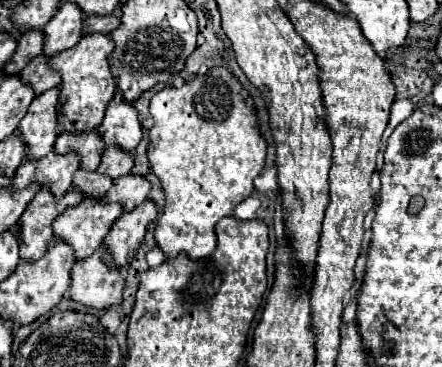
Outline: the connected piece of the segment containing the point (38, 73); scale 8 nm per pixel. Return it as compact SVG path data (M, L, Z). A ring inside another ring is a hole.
M37 55L23 71L21 71L23 79L29 79L29 83L33 83L33 89L37 93L45 93L47 89L53 89L61 83L61 75L57 71L53 71L49 67L49 57L47 55Z

